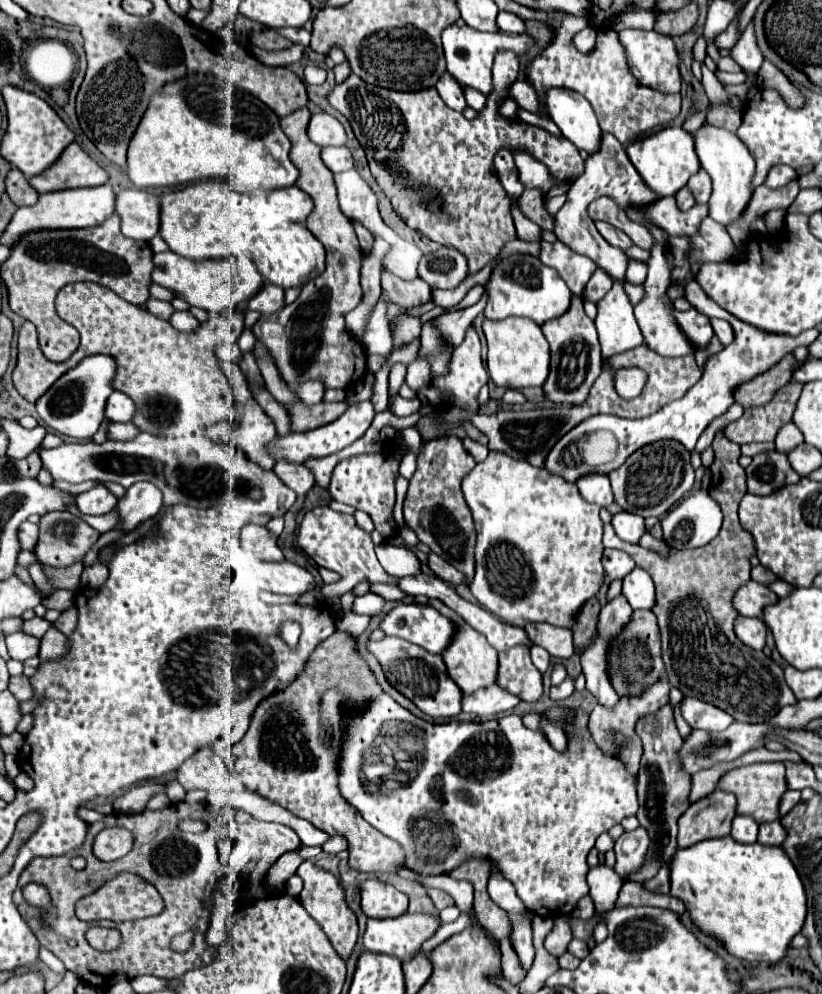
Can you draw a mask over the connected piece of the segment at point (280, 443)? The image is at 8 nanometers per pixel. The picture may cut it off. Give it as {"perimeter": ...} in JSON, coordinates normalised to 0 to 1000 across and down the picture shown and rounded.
{"perimeter":[[[440,403],[440,405],[433,405],[433,407],[426,407],[421,411],[421,415],[416,420],[411,420],[406,426],[399,426],[399,428],[392,428],[387,432],[380,432],[380,434],[372,434],[372,436],[355,436],[349,439],[337,438],[326,448],[326,453],[337,466],[341,463],[348,463],[352,465],[360,465],[370,467],[372,462],[377,460],[397,460],[397,458],[404,458],[423,448],[428,448],[433,442],[438,442],[445,432],[450,430],[453,422],[455,422],[457,413],[453,409],[450,403]]]}

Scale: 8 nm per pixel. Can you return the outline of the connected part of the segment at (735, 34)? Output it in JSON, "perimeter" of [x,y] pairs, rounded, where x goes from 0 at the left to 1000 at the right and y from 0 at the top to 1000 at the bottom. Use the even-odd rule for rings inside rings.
{"perimeter":[[[903,5],[900,11],[895,13],[895,17],[893,17],[893,21],[886,25],[886,29],[883,29],[881,33],[876,33],[876,37],[871,39],[871,45],[876,45],[876,49],[888,49],[888,47],[895,45],[895,41],[898,41],[898,37],[900,37],[900,13],[903,13],[903,9],[905,9],[905,5]]]}

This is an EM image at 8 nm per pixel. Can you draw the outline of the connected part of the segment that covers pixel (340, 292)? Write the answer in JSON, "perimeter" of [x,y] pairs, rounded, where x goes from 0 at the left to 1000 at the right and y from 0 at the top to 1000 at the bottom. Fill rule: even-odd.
{"perimeter":[[[363,110],[350,118],[341,120],[341,126],[345,130],[345,134],[350,136],[350,140],[355,142],[355,152],[353,152],[353,160],[355,164],[365,170],[365,178],[360,182],[360,186],[372,192],[380,200],[382,200],[382,214],[375,218],[375,230],[394,244],[397,248],[397,273],[377,283],[375,287],[367,289],[367,295],[363,299],[363,303],[358,303],[355,307],[348,307],[345,311],[341,311],[333,317],[326,319],[316,319],[309,327],[309,337],[311,341],[316,341],[321,345],[321,349],[328,353],[343,383],[358,391],[358,385],[367,385],[367,381],[389,381],[389,385],[394,385],[397,391],[423,391],[431,385],[436,385],[440,381],[440,377],[445,375],[445,357],[443,357],[443,349],[438,343],[428,341],[426,335],[421,335],[421,327],[418,327],[418,319],[423,313],[428,313],[438,301],[440,301],[440,289],[438,289],[438,269],[440,269],[440,248],[436,244],[436,238],[431,234],[431,226],[426,224],[426,220],[421,220],[421,216],[416,216],[416,210],[411,208],[411,192],[406,192],[406,176],[404,172],[392,164],[389,158],[389,148],[382,146],[377,142],[377,138],[372,136],[372,128],[377,122],[377,112]],[[321,327],[336,327],[338,329],[338,337],[336,335],[321,335]]]}

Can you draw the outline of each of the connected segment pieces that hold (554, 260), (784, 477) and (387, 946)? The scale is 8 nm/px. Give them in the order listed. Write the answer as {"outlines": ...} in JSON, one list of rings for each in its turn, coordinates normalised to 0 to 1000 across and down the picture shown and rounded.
{"outlines":[[[[659,242],[657,244],[657,263],[664,269],[674,269],[698,297],[708,295],[710,287],[715,285],[718,277],[725,271],[725,265],[718,259],[698,255],[693,248],[689,248],[681,242],[676,242],[676,244]]],[[[944,452],[927,454],[915,460],[915,466],[908,470],[910,494],[917,498],[934,498],[944,492],[968,486],[973,480],[964,474],[959,458]]],[[[491,919],[479,925],[448,925],[443,953],[453,959],[501,965],[513,949],[535,935],[535,923],[521,919]]]]}

